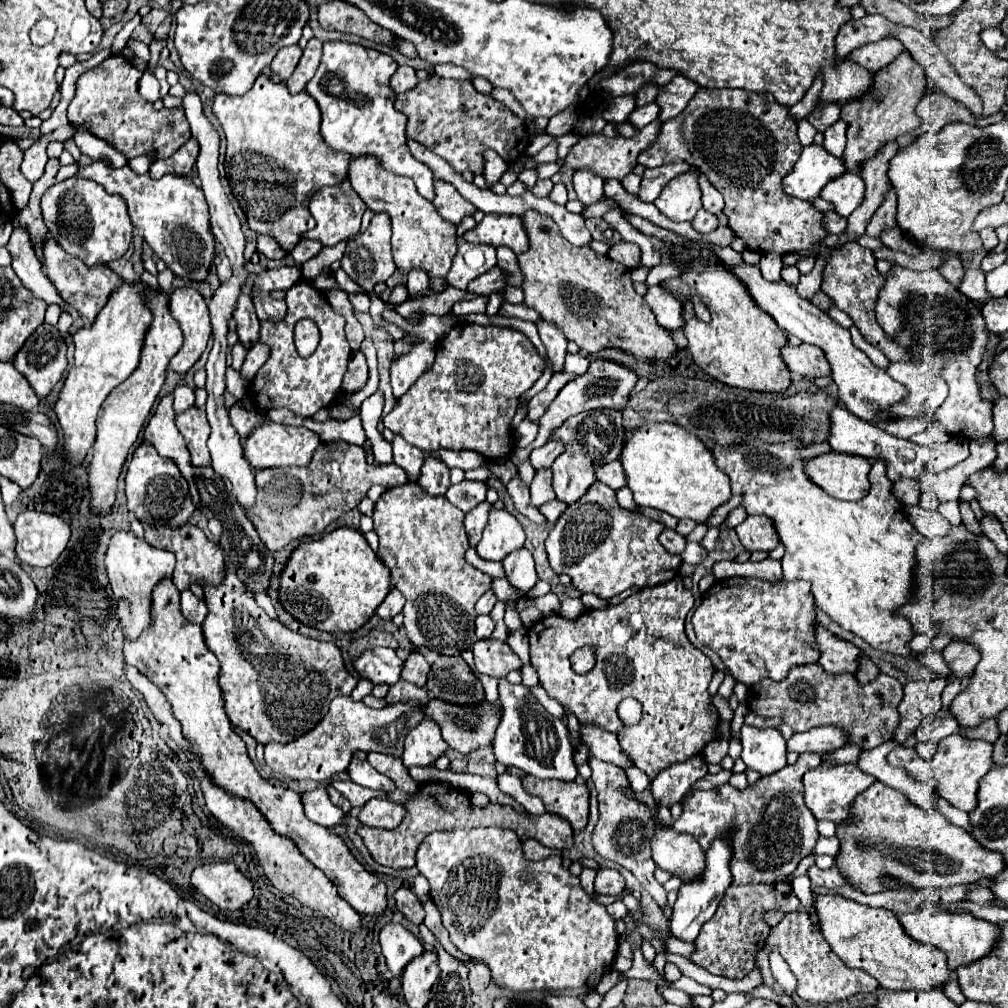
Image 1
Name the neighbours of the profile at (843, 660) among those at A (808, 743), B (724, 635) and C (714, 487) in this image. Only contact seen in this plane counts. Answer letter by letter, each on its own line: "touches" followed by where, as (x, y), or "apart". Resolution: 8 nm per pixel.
A: apart
B: touches (816, 642)
C: apart

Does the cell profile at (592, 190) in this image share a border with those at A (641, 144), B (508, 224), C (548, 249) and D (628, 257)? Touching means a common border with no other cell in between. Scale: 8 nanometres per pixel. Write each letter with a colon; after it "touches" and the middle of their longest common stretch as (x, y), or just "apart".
A: touches (591, 171)
B: apart
C: apart
D: apart

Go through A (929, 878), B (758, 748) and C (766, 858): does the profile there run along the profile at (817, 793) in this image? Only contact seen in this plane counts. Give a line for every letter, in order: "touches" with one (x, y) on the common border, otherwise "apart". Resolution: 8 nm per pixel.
A: touches (854, 802)
B: apart
C: touches (803, 793)

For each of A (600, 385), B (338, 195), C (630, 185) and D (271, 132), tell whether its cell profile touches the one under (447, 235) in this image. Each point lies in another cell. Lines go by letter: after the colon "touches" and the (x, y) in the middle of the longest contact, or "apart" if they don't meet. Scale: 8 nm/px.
A: apart
B: touches (357, 194)
C: apart
D: touches (347, 169)

